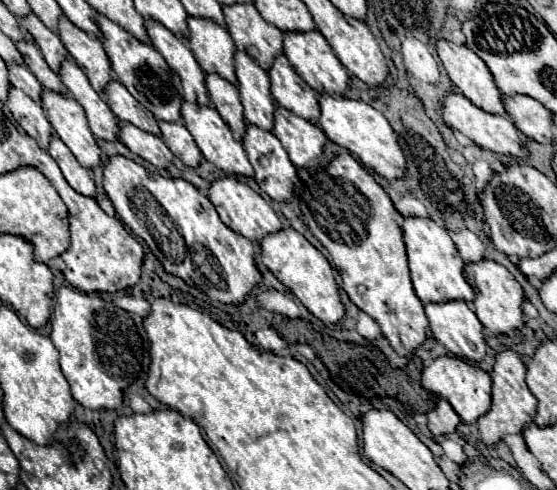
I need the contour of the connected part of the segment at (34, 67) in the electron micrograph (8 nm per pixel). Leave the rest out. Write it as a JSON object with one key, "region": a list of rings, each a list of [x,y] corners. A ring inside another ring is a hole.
{"region":[[[16,41],[16,49],[22,53],[26,67],[32,71],[32,75],[50,91],[58,91],[58,93],[68,93],[66,87],[62,85],[60,77],[46,65],[42,53],[38,51],[38,47],[34,43],[28,41]]]}

